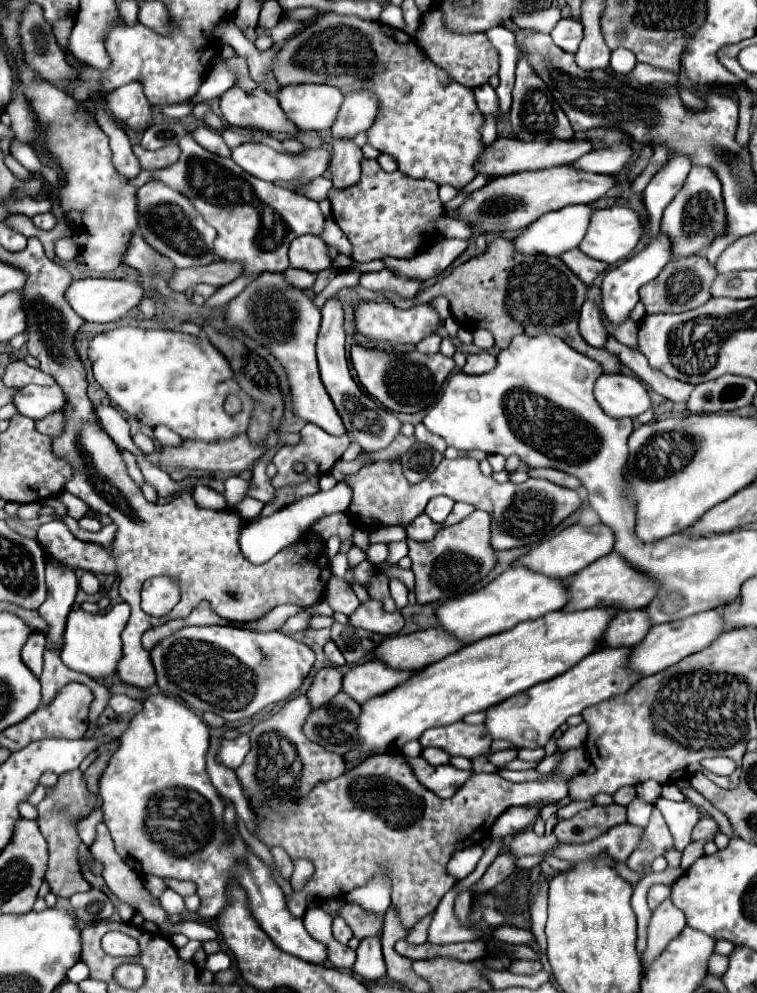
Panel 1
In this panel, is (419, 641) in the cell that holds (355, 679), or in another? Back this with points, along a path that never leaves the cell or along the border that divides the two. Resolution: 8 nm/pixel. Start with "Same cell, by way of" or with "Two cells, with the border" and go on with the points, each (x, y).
Two cells, with the border (372, 658), (385, 662), (388, 666), (394, 668), (394, 670), (419, 671)

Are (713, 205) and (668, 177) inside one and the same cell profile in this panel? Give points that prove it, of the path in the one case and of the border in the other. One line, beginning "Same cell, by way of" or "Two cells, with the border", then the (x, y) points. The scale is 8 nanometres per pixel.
Two cells, with the border (659, 232), (666, 206), (670, 204), (674, 196), (682, 189), (693, 166)

